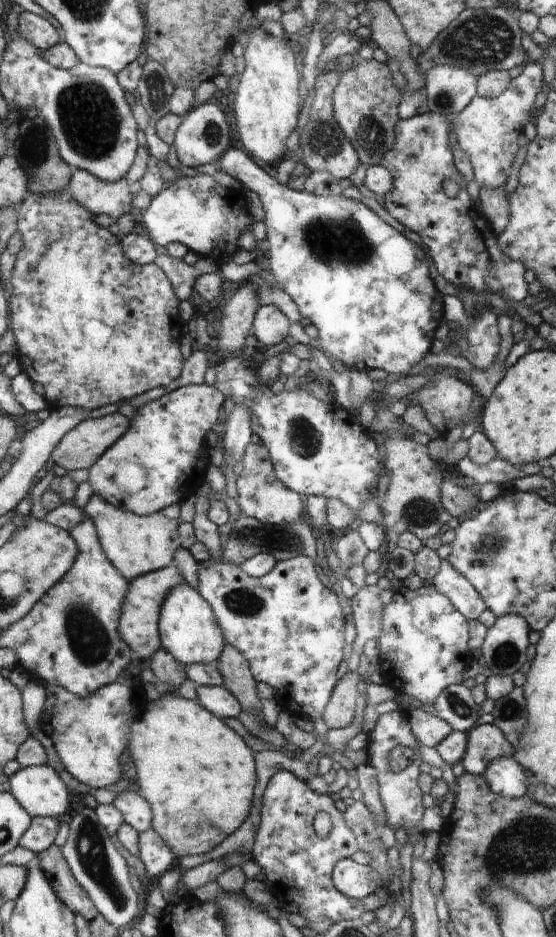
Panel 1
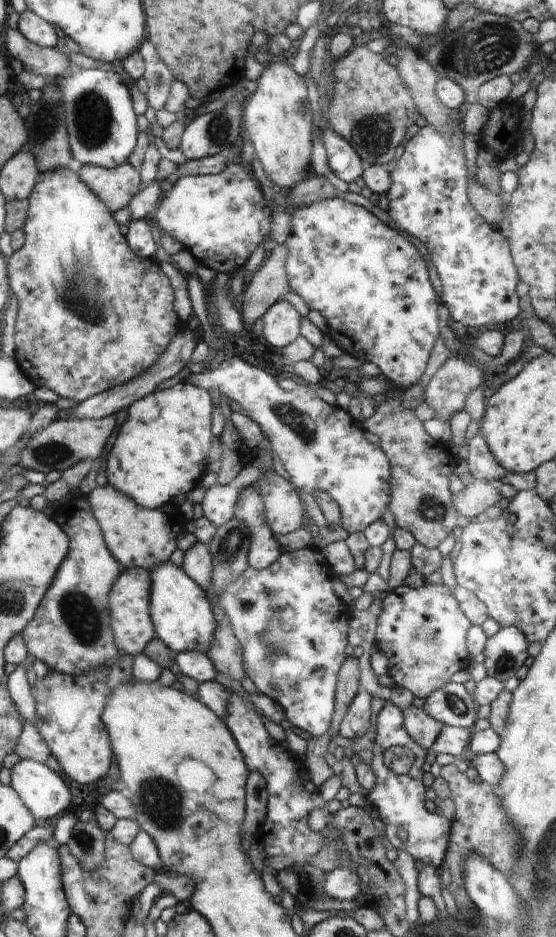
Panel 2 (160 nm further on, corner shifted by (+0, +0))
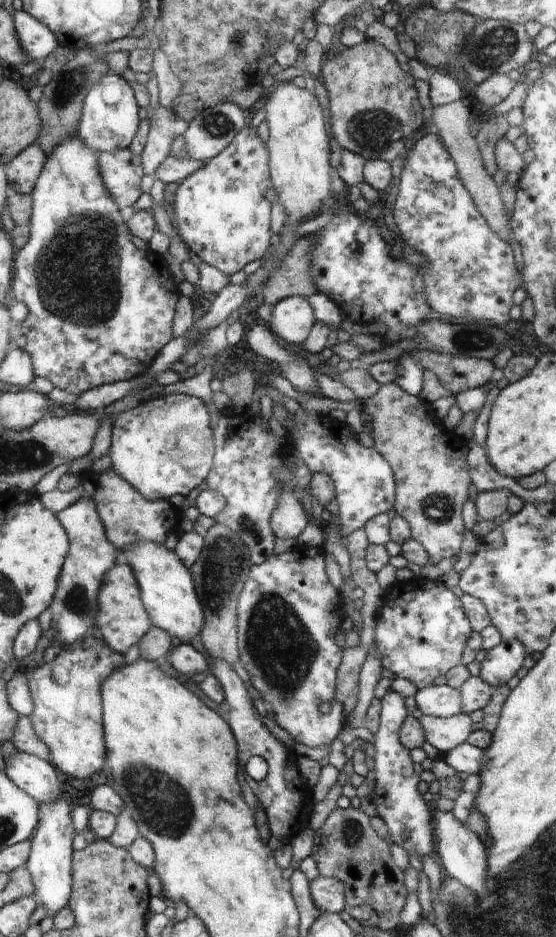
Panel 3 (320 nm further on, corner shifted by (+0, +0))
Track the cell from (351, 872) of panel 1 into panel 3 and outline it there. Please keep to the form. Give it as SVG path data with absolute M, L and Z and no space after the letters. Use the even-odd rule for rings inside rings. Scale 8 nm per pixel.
M319 875L309 883L314 904L321 911L340 914L345 907L343 884L332 877Z

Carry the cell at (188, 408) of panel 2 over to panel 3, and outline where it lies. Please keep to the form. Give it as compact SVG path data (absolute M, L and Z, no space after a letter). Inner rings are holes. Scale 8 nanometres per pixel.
M162 395L142 400L135 408L130 408L117 415L111 428L111 445L109 448L112 468L144 498L148 500L169 499L170 496L180 494L187 497L194 488L202 484L202 480L211 472L212 454L212 428L210 428L210 414L202 400L198 397L186 395ZM180 436L184 438L186 450L182 450Z

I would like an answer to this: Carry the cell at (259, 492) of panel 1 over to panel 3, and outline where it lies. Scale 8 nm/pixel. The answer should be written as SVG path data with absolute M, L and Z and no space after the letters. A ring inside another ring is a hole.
M293 480L284 484L285 489L279 498L279 505L276 505L274 513L271 514L271 529L278 538L296 538L308 526L302 506L292 496L292 485Z

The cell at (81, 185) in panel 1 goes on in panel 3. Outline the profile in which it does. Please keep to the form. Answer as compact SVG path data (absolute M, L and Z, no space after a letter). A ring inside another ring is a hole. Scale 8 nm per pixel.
M129 148L99 154L99 171L104 186L121 208L134 206L142 196L140 180L145 172L140 157Z

